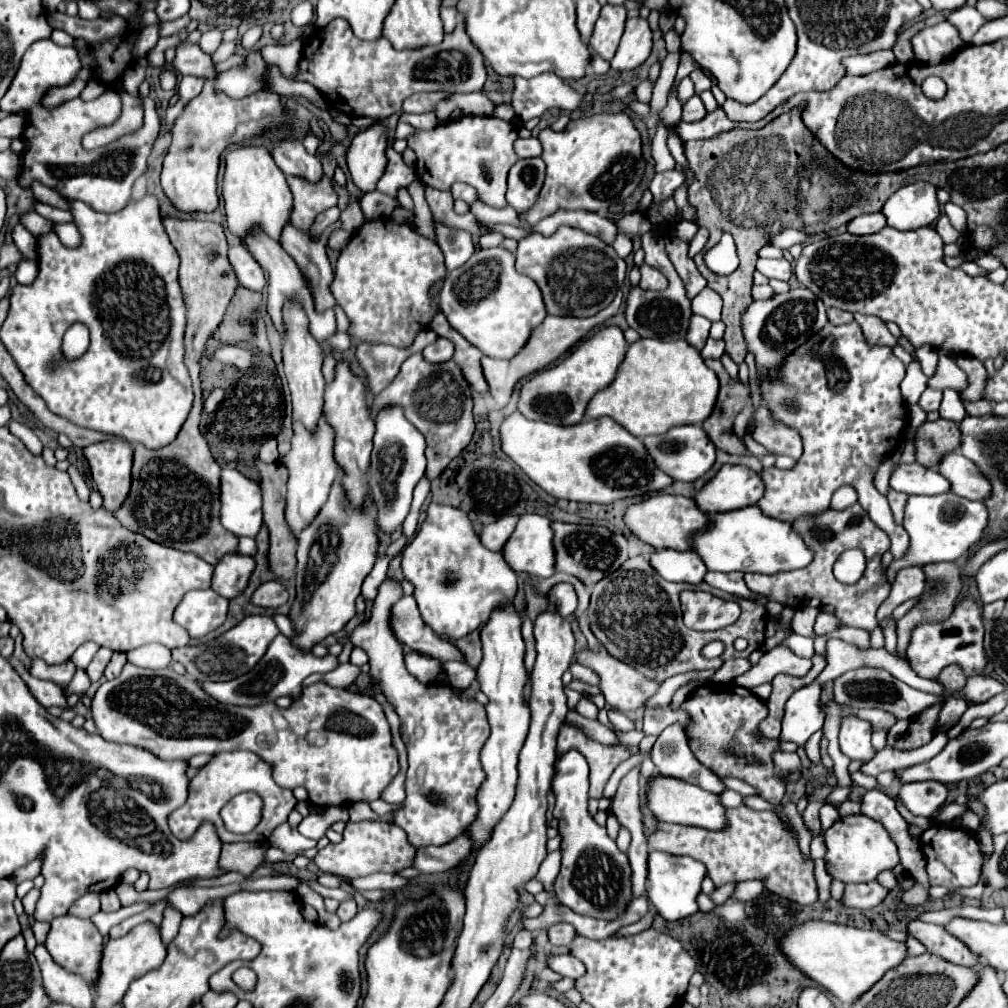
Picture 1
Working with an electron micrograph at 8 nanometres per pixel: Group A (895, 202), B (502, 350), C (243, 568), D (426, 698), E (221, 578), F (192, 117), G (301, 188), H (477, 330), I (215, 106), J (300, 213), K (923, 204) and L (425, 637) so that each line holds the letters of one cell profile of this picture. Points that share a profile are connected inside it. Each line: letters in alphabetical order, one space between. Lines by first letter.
A K
B H
C E
D
F I
G J
L

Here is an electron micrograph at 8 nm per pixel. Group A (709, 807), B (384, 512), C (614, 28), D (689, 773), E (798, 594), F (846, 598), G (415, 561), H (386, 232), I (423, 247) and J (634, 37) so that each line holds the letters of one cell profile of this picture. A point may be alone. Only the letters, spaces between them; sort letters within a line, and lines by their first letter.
A
B
C
D
E F
G
H I
J

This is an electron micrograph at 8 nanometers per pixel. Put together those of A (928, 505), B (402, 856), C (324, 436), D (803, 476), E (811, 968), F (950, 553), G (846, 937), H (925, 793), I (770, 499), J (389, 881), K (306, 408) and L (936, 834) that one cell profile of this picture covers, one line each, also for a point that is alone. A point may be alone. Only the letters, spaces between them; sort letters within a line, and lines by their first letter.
A F
B
C
D I
E G
H
J
K
L

